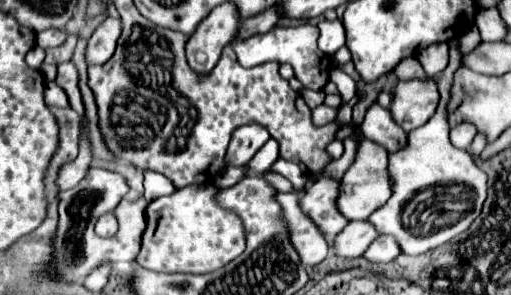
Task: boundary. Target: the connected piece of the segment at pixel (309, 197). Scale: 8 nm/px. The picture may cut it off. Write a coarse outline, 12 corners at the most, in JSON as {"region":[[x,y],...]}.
{"region":[[319,178],[299,198],[325,238],[347,220],[335,208],[339,182]]}

